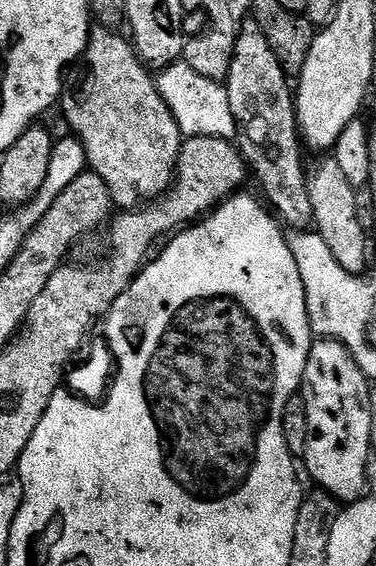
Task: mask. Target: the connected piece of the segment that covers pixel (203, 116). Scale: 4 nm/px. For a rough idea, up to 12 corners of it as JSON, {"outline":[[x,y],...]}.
{"outline":[[184,61],[158,92],[183,136],[235,140],[225,86]]}

